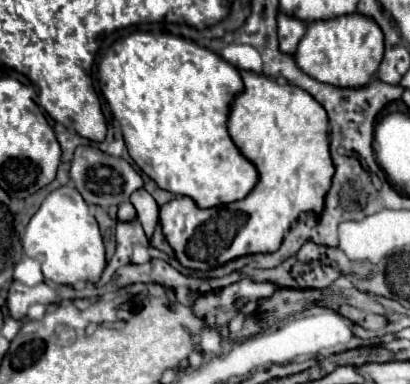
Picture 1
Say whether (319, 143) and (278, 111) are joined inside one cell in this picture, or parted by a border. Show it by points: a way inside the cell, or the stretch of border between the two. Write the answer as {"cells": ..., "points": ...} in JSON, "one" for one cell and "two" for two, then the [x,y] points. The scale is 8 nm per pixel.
{"cells":"one","points":[[318,141]]}

